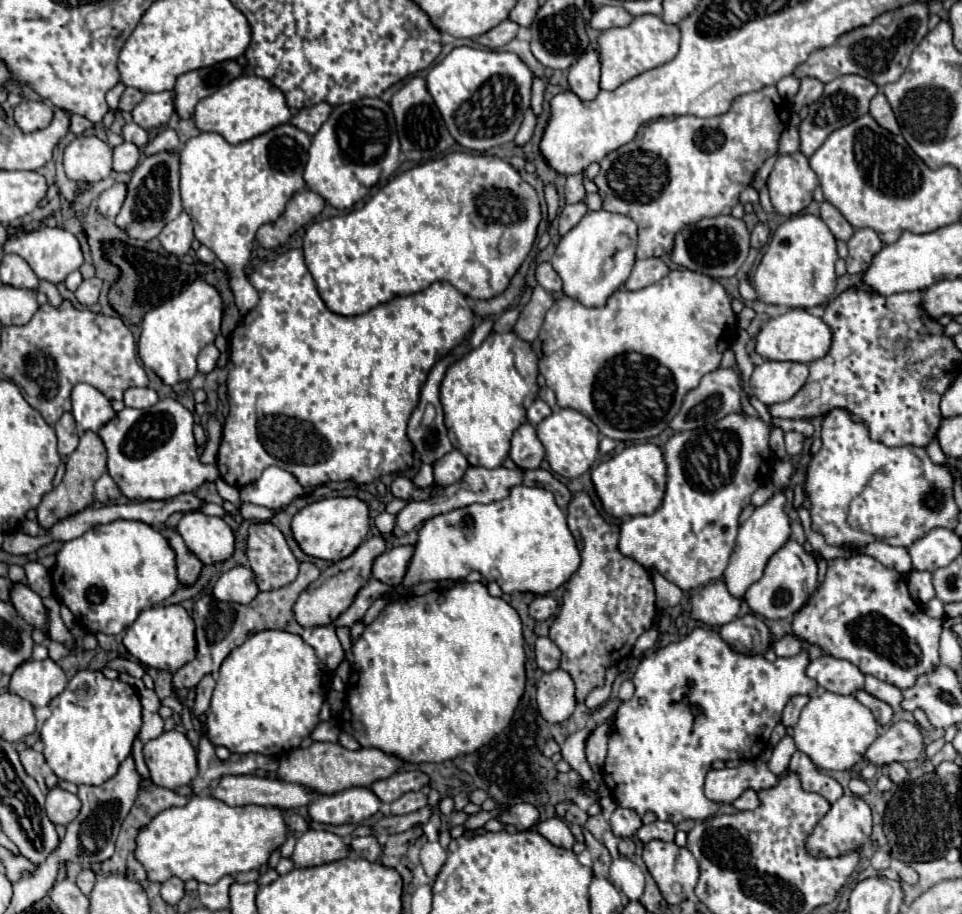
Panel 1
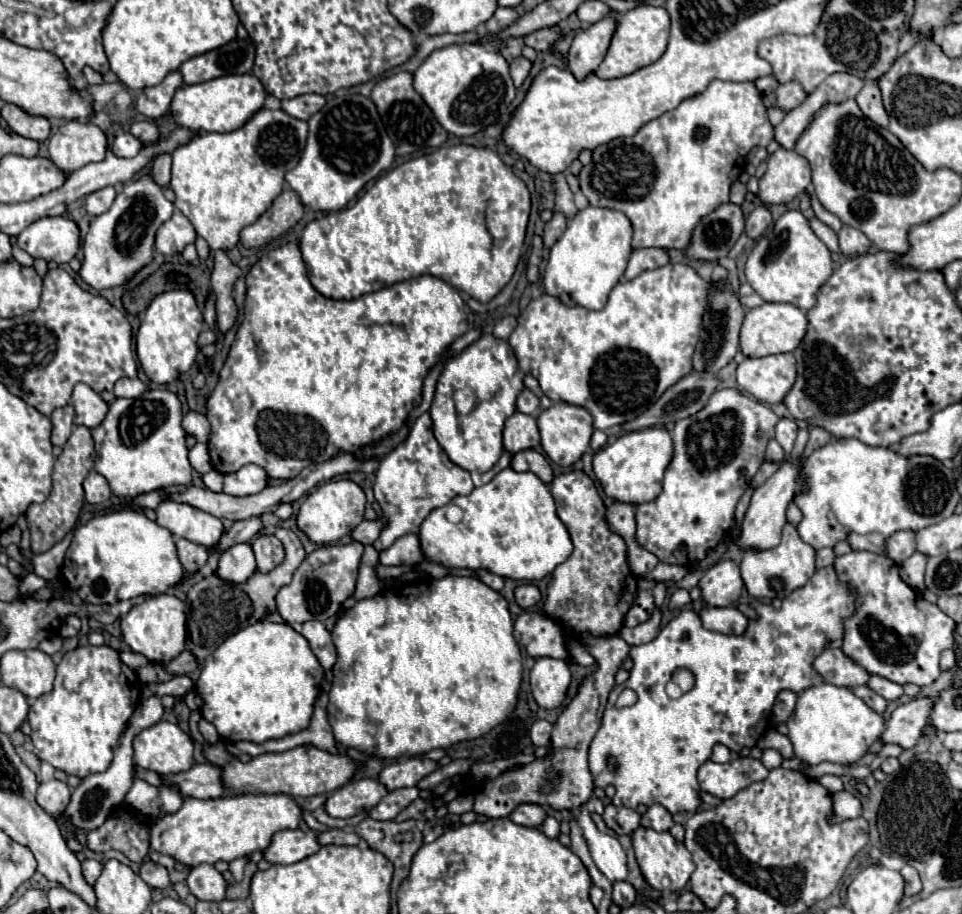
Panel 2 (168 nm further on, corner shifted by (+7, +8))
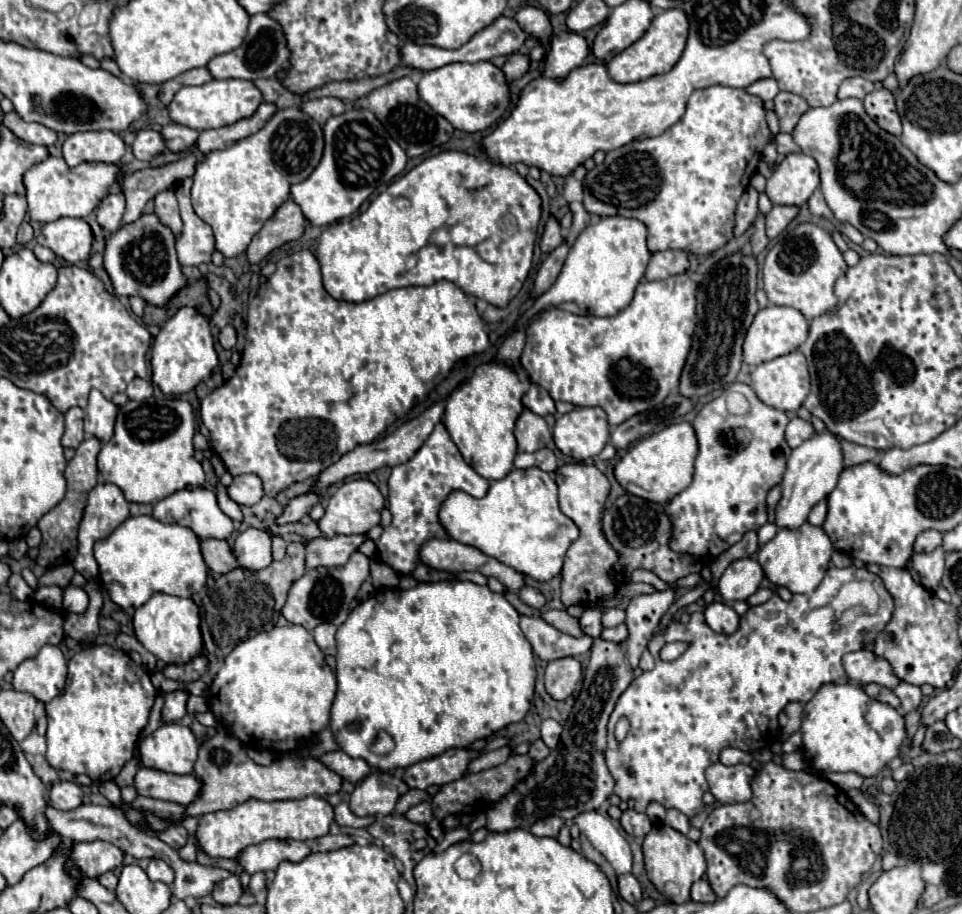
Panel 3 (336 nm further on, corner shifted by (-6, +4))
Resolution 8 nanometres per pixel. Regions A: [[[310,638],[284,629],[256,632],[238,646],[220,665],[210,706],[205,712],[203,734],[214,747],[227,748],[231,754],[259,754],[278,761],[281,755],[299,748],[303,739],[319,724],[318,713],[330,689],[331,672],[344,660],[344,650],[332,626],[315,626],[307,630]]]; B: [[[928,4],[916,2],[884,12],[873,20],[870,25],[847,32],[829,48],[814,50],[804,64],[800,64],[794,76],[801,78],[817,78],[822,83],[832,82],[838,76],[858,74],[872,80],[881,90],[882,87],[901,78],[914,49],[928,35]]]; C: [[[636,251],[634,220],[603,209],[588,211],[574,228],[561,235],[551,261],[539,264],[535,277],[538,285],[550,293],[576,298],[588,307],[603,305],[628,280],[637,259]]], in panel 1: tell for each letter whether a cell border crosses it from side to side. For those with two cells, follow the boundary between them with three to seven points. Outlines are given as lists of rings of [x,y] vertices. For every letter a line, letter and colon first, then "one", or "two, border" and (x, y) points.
A: two, border (306, 638), (305, 640), (313, 649), (314, 654), (330, 672)
B: one
C: two, border (550, 262), (562, 282), (562, 293)

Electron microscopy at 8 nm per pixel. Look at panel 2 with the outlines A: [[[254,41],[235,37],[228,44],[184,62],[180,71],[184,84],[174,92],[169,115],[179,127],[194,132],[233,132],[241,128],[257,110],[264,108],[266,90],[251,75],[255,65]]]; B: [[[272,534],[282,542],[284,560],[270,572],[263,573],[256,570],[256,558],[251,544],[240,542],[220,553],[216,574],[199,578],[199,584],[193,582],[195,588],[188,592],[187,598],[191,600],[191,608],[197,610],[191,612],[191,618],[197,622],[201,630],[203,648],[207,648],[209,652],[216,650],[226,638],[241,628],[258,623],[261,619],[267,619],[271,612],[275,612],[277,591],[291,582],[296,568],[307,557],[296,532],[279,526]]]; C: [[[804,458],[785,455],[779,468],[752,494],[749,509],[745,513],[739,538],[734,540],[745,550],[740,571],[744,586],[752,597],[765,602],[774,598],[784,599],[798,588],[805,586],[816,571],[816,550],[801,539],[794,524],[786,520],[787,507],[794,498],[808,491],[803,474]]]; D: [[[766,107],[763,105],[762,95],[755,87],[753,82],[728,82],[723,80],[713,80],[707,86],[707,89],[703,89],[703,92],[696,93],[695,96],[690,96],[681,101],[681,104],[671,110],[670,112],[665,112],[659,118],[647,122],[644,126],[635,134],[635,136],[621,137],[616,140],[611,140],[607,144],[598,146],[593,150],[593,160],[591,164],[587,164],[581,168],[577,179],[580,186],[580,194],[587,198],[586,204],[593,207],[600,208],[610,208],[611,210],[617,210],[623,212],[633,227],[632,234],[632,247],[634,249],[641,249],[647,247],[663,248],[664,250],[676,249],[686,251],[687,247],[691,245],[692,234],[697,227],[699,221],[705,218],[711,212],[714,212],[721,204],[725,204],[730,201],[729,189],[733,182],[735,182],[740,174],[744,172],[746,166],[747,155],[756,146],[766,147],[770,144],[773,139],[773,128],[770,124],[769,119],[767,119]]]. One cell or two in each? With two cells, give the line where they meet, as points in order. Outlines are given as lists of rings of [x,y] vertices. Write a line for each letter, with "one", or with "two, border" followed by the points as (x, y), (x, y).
A: two, border (249, 73), (228, 73), (198, 83), (184, 84)
B: two, border (256, 570), (240, 583), (227, 581), (215, 574)
C: two, border (787, 521), (782, 527), (781, 537), (776, 545), (767, 549), (750, 548), (745, 551)
D: one

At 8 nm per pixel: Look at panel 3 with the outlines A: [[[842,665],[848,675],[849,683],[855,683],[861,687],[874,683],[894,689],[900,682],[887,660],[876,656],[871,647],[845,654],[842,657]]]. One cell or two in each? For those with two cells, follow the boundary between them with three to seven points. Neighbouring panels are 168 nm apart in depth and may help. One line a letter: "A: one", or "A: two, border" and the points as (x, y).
A: one

